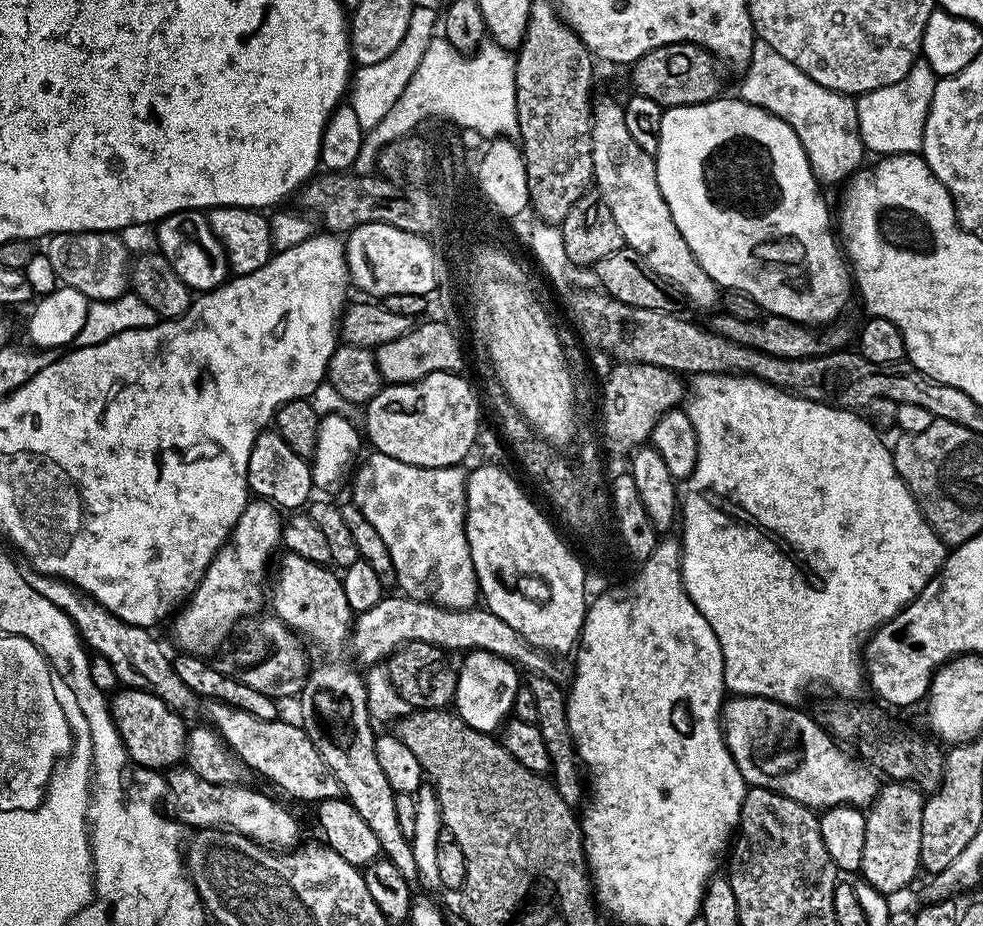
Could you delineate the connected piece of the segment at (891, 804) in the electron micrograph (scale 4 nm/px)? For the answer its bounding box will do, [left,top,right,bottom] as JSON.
[859,782,926,894]

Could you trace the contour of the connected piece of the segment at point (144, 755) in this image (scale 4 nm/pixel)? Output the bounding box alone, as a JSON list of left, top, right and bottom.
[110,687,185,770]

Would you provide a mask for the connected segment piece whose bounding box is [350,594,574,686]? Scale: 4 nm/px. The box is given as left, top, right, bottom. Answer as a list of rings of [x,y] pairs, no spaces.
[[[388,594],[370,606],[370,610],[355,617],[350,633],[350,649],[356,655],[355,663],[363,666],[376,666],[387,661],[397,648],[410,642],[430,642],[452,654],[486,650],[490,654],[498,654],[503,660],[512,661],[525,673],[545,676],[561,686],[567,685],[574,675],[573,665],[569,661],[567,664],[563,655],[551,656],[539,648],[533,648],[513,628],[506,626],[502,618],[484,606],[440,608],[436,604],[427,604],[424,600],[415,600],[403,594]]]

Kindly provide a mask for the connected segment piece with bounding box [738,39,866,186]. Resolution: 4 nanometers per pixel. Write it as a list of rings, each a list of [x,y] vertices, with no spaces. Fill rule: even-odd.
[[[757,39],[752,47],[752,57],[742,76],[744,81],[740,84],[739,99],[782,118],[782,122],[798,134],[806,150],[810,170],[821,185],[839,185],[865,163],[866,149],[858,130],[856,102],[851,95],[818,86],[814,78],[798,70],[794,62],[786,62],[774,46],[762,39]]]

